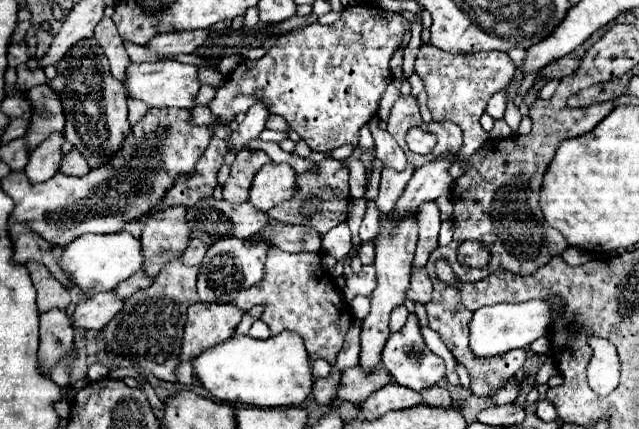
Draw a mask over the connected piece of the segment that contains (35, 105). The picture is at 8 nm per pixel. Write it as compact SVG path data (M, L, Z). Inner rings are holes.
M48 85L30 89L26 97L32 103L32 119L26 139L30 149L34 149L40 141L46 139L48 133L64 129L64 113L58 95Z

